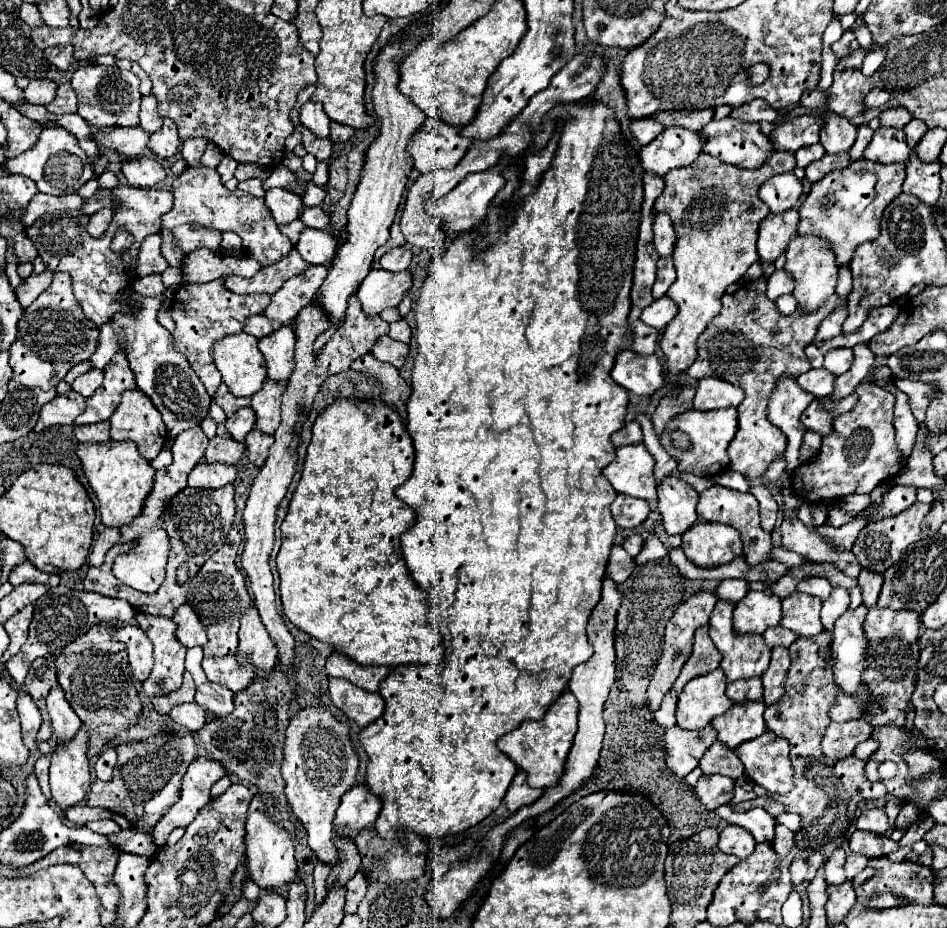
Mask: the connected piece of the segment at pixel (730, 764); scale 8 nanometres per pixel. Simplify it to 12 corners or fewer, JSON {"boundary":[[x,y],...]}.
{"boundary":[[716,741],[700,759],[704,775],[738,779],[742,761]]}

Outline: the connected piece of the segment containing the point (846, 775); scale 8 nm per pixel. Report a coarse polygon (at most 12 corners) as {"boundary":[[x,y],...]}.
{"boundary":[[832,633],[798,637],[786,695],[764,711],[790,743],[796,843],[842,847],[858,801],[886,787],[820,749],[840,695]]}

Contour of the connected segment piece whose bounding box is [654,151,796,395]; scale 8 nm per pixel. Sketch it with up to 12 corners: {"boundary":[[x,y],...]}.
{"boundary":[[700,153],[662,177],[676,231],[678,313],[660,349],[672,381],[726,289],[758,261],[758,199],[796,159],[756,169]]}

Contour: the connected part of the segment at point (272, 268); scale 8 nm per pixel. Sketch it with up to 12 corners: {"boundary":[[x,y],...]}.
{"boundary":[[296,249],[254,277],[228,277],[236,295],[274,295],[290,277],[304,273]]}

